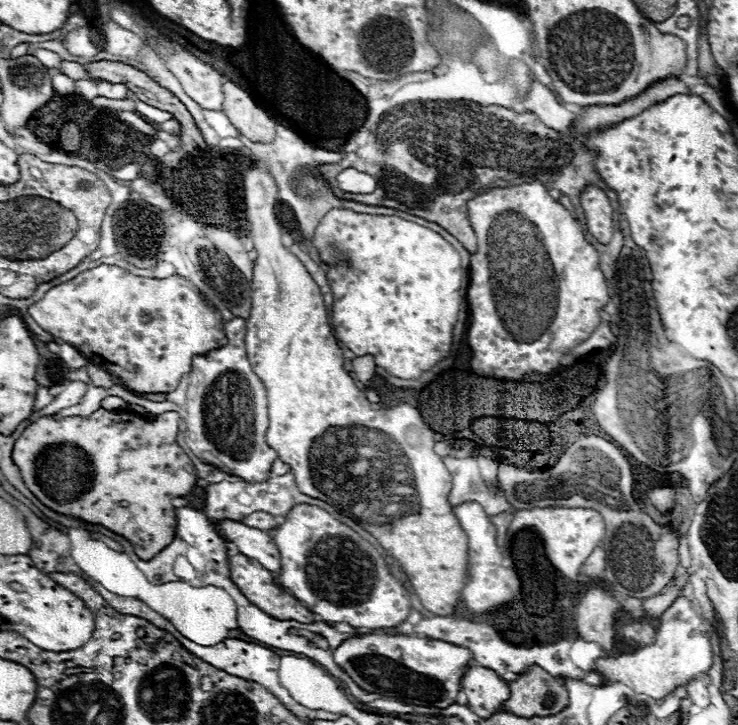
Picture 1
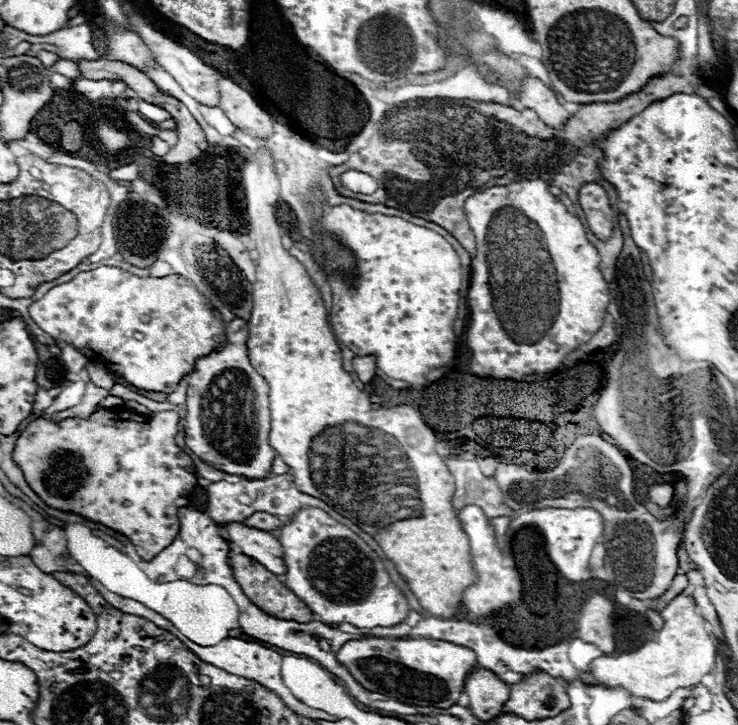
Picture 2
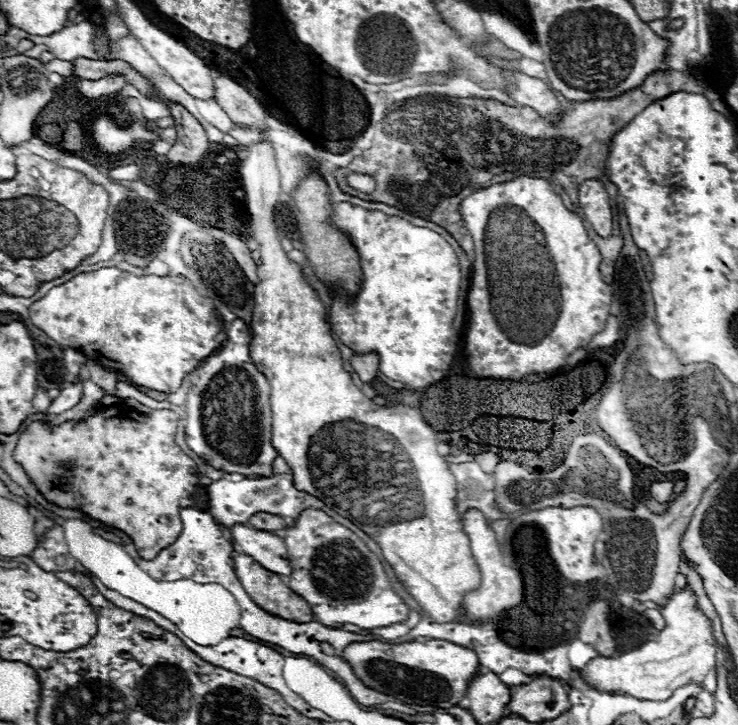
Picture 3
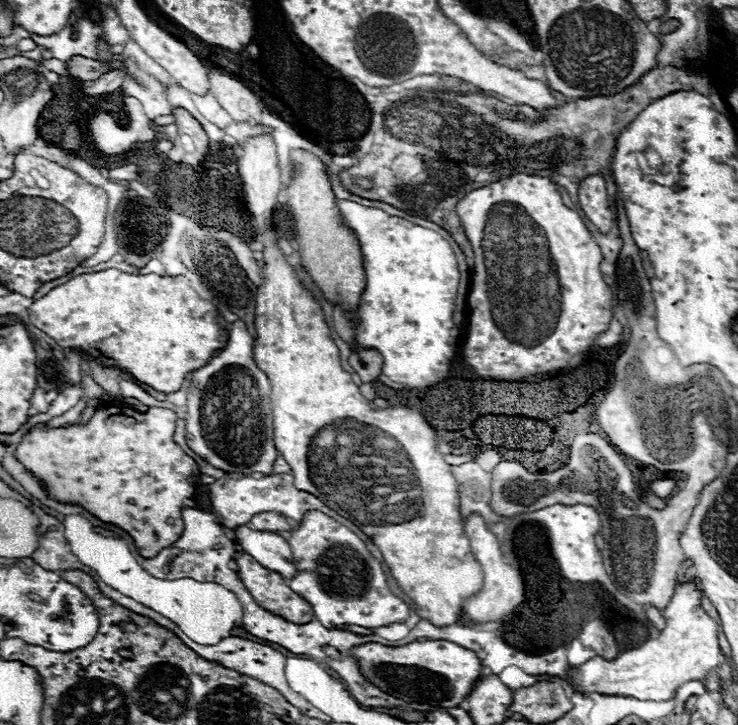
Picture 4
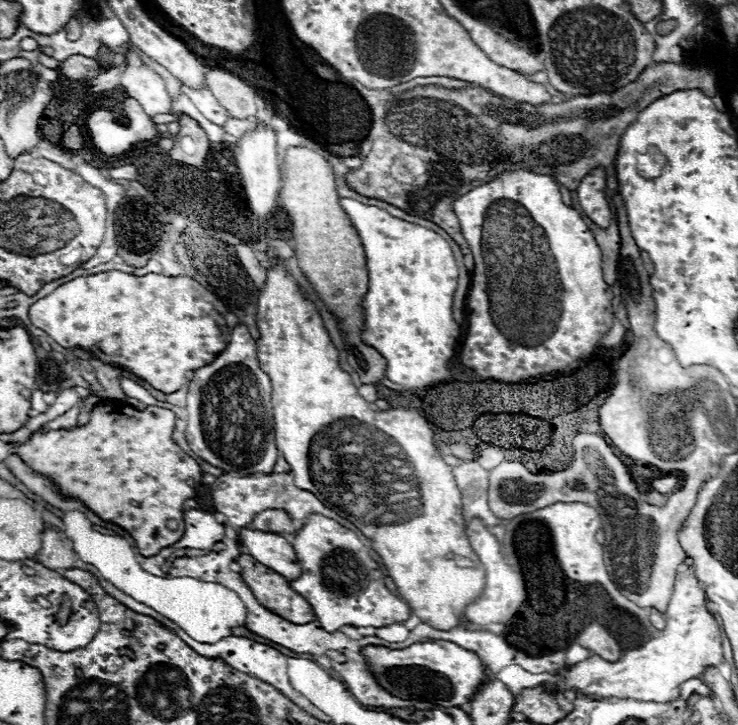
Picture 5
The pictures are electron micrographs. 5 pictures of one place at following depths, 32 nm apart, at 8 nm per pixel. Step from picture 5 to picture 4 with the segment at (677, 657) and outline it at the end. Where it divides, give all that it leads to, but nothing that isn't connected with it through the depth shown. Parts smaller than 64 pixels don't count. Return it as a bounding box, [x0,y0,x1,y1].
[570,582,722,700]

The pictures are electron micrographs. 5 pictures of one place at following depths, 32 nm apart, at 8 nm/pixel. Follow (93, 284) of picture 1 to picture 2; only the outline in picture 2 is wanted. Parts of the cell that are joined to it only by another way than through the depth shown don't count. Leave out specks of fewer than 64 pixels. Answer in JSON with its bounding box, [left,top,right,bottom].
[30,266,226,392]

